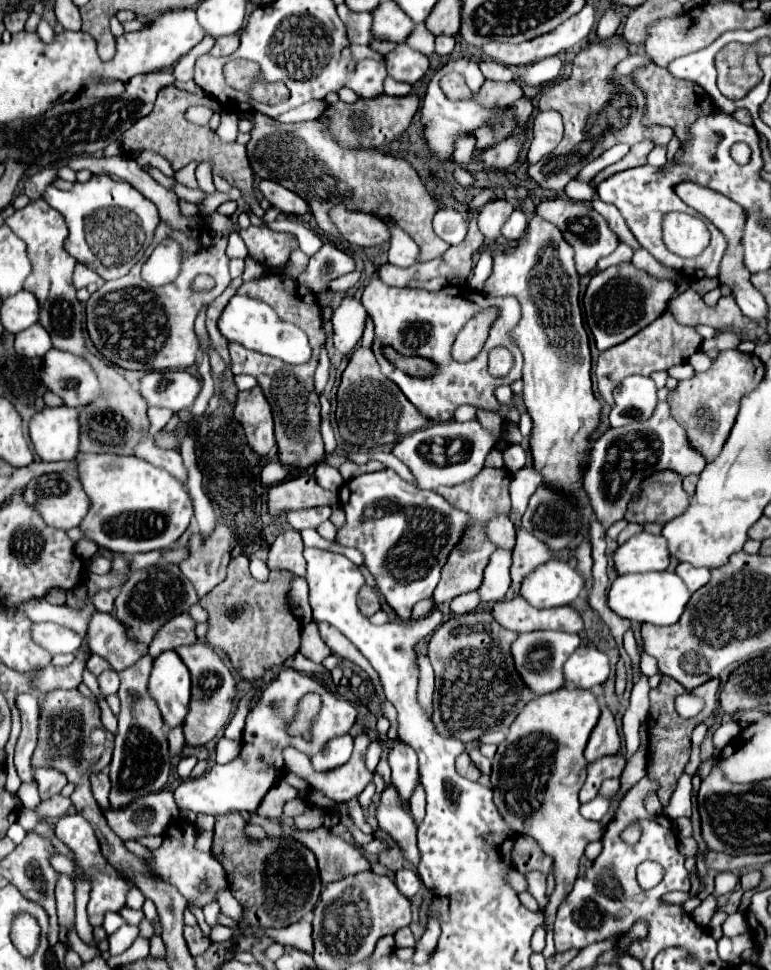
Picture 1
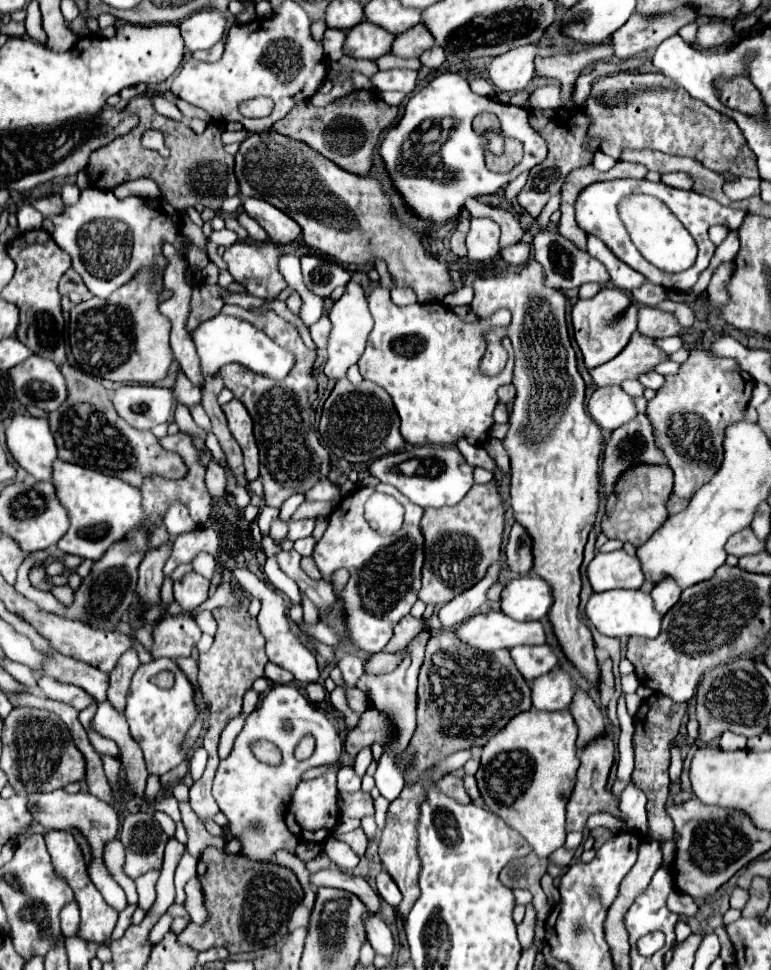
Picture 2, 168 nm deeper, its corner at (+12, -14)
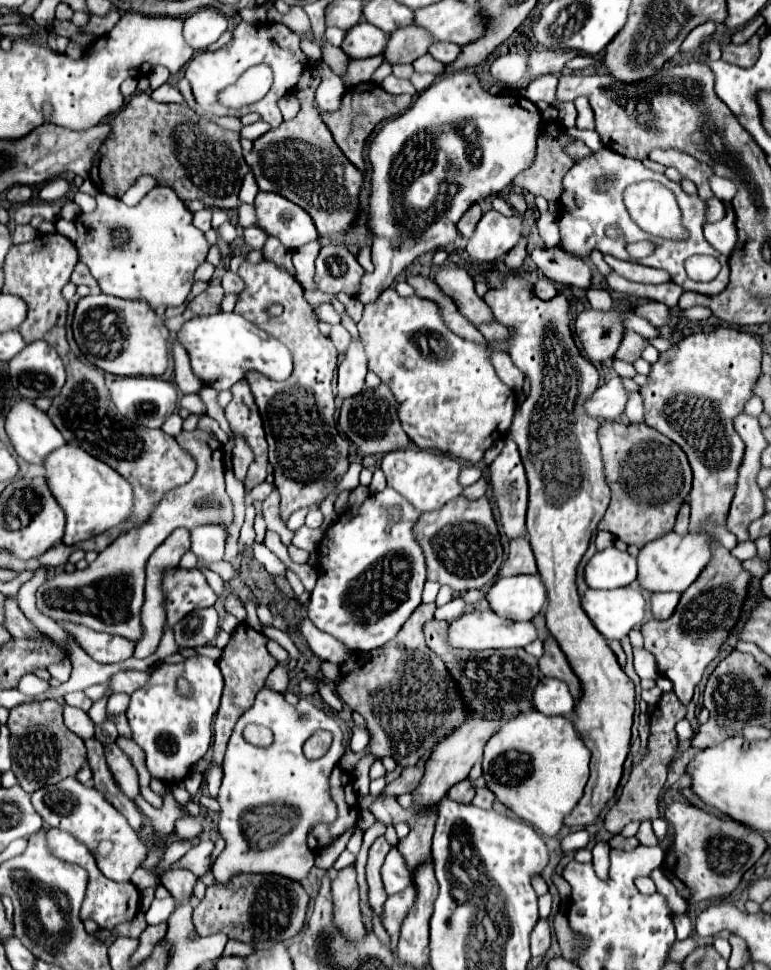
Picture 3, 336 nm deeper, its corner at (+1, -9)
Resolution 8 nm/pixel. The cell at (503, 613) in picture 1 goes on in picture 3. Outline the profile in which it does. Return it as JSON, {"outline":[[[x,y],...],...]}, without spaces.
{"outline":[[[491,609],[485,611],[469,611],[463,613],[459,619],[449,623],[449,631],[447,631],[447,645],[455,647],[455,649],[469,649],[469,651],[483,651],[483,649],[511,649],[511,647],[525,647],[527,643],[537,639],[537,631],[533,627],[531,621],[509,621],[503,619],[495,613],[491,613]]]}

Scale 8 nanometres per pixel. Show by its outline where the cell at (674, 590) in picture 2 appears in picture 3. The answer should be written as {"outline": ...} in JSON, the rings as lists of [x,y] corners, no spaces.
{"outline":[[[653,593],[649,599],[649,609],[653,619],[669,619],[679,603],[679,593]]]}

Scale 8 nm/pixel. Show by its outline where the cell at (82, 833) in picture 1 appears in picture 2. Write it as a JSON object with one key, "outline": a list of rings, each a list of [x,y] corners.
{"outline":[[[52,830],[52,832],[46,832],[44,834],[44,840],[46,840],[46,846],[48,846],[48,852],[52,856],[52,866],[54,866],[54,872],[64,878],[68,882],[68,886],[72,888],[74,892],[74,898],[80,906],[80,926],[78,926],[78,938],[82,940],[88,940],[88,942],[106,942],[116,926],[116,920],[118,920],[119,913],[108,906],[102,898],[102,894],[96,890],[96,886],[92,884],[90,876],[88,876],[88,870],[86,870],[86,864],[84,864],[84,856],[82,856],[82,850],[78,848],[78,842],[74,840],[74,836],[66,830]]]}

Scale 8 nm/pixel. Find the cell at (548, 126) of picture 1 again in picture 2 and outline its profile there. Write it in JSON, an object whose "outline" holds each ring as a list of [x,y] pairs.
{"outline":[[[524,172],[524,174],[520,174],[518,178],[514,178],[508,186],[506,186],[506,198],[508,200],[516,200],[516,196],[518,196],[518,192],[524,188],[524,184],[526,184],[526,180],[528,180],[528,172]]]}

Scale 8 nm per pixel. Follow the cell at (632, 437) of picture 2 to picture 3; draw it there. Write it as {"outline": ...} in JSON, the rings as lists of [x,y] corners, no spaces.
{"outline":[[[629,391],[625,415],[627,415],[629,423],[643,423],[643,401],[641,401],[641,395],[637,391]]]}

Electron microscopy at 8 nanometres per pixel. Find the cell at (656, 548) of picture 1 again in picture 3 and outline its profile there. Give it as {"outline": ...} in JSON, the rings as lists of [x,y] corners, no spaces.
{"outline":[[[615,547],[597,551],[583,567],[583,579],[593,589],[627,587],[637,579],[637,561]]]}

